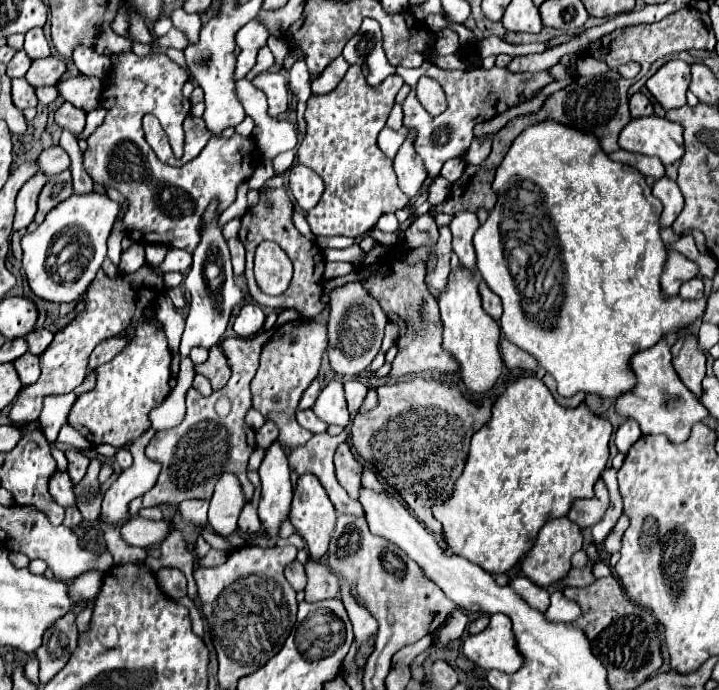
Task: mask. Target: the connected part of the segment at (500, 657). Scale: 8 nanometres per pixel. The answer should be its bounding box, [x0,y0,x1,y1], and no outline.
[463,614,525,674]

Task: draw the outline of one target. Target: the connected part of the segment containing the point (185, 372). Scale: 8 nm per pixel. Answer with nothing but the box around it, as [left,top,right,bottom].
[149,356,195,430]

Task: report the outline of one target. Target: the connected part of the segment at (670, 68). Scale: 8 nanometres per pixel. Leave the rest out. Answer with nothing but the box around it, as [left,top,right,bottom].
[647,60,691,108]

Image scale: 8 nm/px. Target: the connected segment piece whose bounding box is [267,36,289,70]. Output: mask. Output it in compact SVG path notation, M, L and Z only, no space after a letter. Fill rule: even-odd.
M269 38L267 40L267 46L271 48L271 52L273 52L273 56L275 56L275 64L283 70L283 60L285 60L285 56L287 56L287 52L289 52L289 44L287 44L287 40L285 38Z

